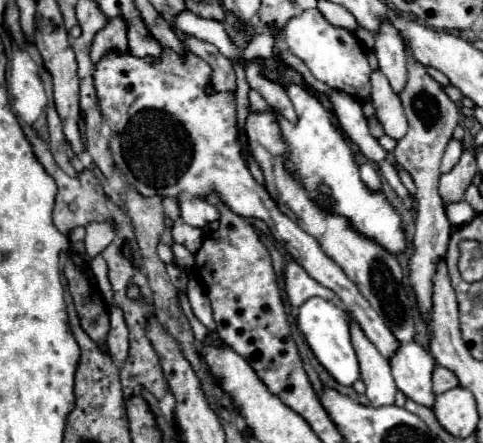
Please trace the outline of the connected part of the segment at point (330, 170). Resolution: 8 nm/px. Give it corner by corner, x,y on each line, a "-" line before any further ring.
289,85
289,97
295,105
295,111
299,115
299,121
293,125
285,121
279,115
279,125
283,131
283,137
289,145
289,169
295,173
299,181
307,187
307,191
313,197
319,197
317,187
321,183
331,187
331,195
325,197
325,205
343,217
349,217
353,227
363,233
365,237
375,239
377,243
385,245
387,251
393,255
401,253
405,249
405,231
401,217
395,213
391,203
385,199
383,193
369,193
367,187
363,185
359,177
359,169
355,165
353,153
341,135
341,131
333,123
333,115
319,103
317,97
311,95
311,91
299,87
299,85

